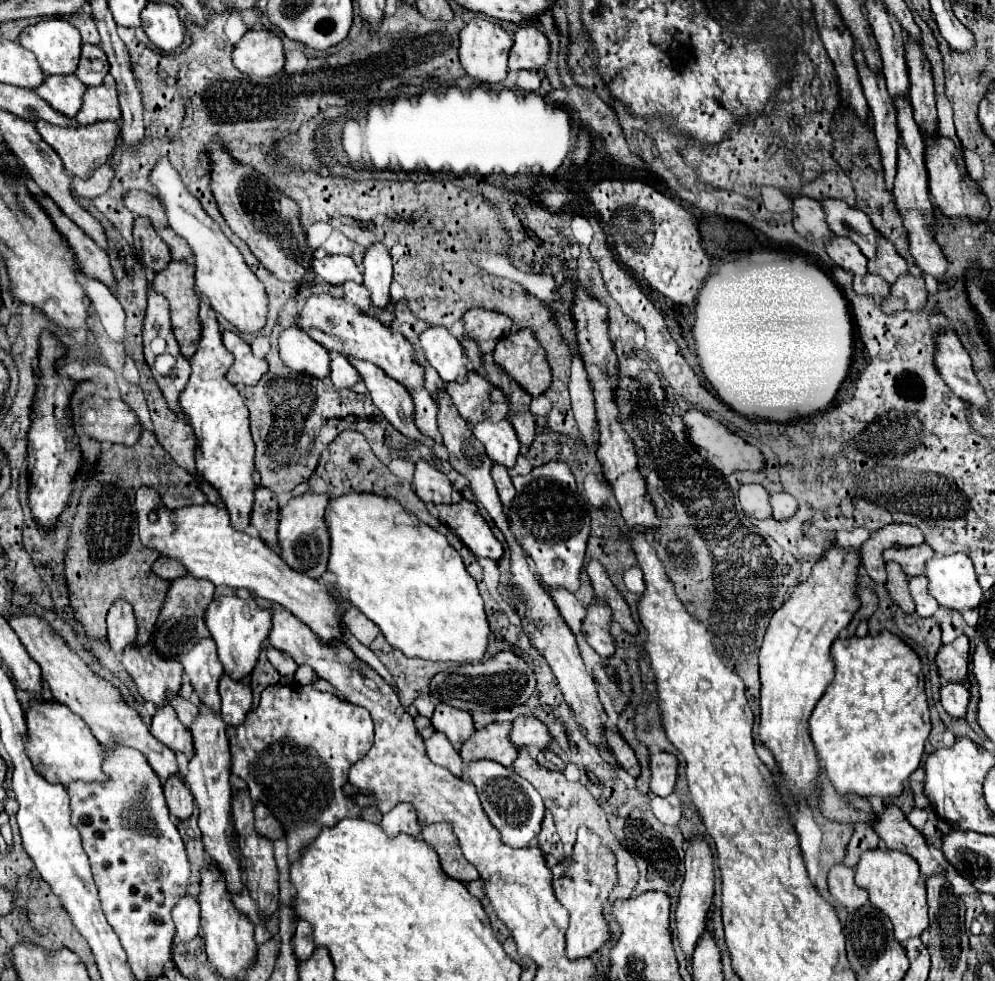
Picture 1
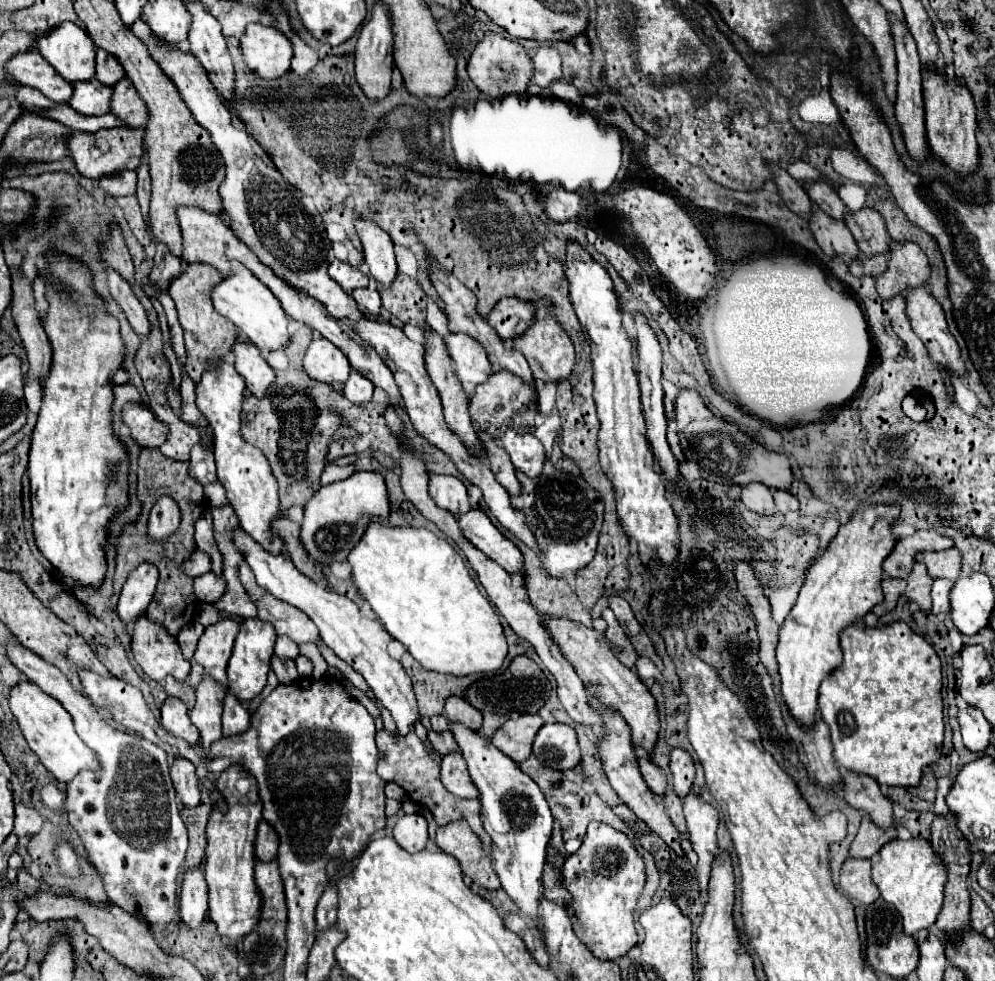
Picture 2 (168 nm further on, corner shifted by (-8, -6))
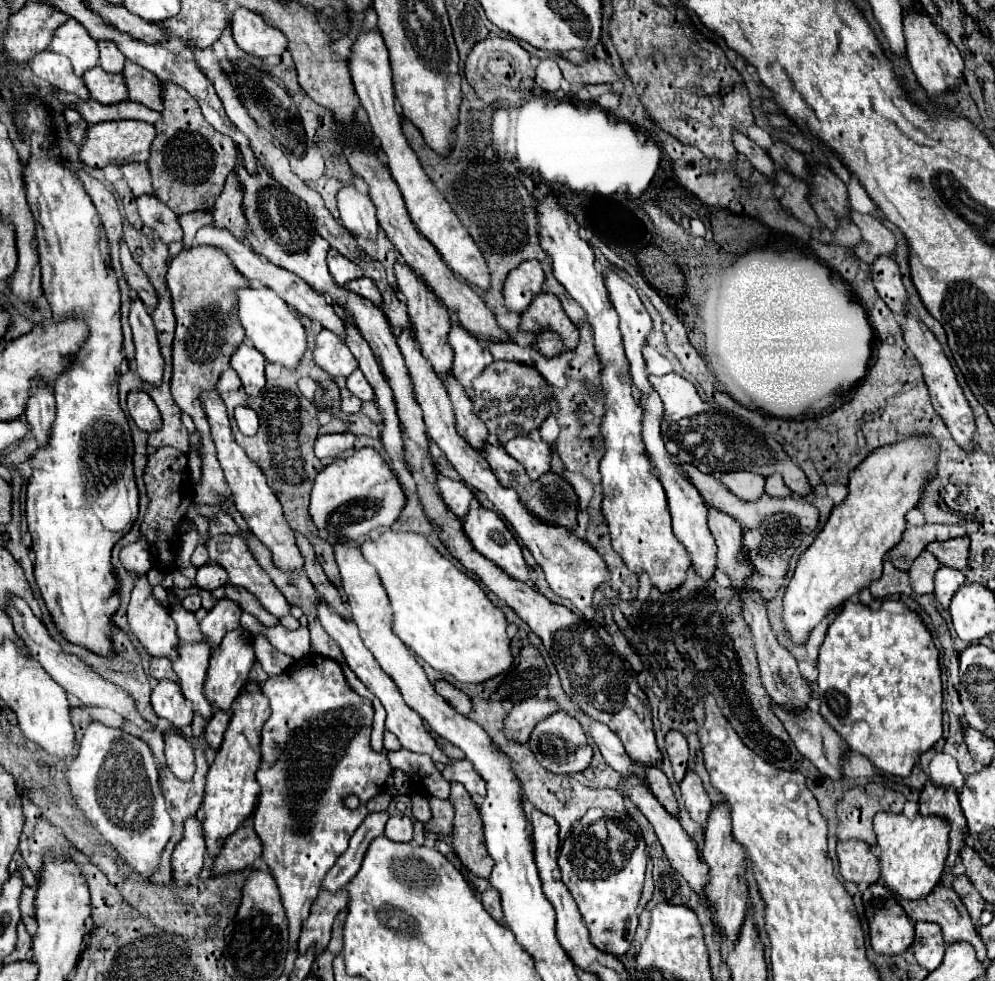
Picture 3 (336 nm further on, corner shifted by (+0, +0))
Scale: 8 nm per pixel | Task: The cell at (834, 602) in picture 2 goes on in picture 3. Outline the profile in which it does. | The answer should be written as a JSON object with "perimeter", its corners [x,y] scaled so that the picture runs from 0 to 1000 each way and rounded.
{"perimeter":[[[914,444],[902,453],[891,453],[877,463],[873,463],[855,483],[853,483],[853,504],[851,508],[841,514],[829,534],[829,538],[823,542],[819,552],[805,565],[799,585],[791,597],[789,603],[789,622],[787,622],[787,634],[799,654],[809,654],[813,644],[831,628],[835,618],[847,616],[857,608],[859,603],[867,601],[875,595],[875,591],[881,591],[887,581],[887,567],[906,552],[906,544],[910,540],[910,524],[920,518],[928,508],[928,497],[934,489],[942,483],[942,467],[944,467],[944,453],[938,444]]]}

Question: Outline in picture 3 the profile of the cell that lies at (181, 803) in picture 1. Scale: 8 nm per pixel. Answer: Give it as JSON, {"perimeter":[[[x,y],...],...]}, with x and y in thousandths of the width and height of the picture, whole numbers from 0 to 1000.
{"perimeter":[[[170,746],[170,750],[164,750],[164,754],[166,754],[166,771],[170,785],[184,797],[192,795],[196,789],[194,760],[188,754],[182,754],[178,746]]]}

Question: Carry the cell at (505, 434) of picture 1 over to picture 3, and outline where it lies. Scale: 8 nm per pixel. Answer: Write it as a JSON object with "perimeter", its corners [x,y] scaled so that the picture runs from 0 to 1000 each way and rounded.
{"perimeter":[[[536,438],[534,444],[520,444],[508,453],[512,465],[522,469],[530,479],[534,489],[540,489],[544,483],[554,479],[554,455],[544,446],[542,438]]]}

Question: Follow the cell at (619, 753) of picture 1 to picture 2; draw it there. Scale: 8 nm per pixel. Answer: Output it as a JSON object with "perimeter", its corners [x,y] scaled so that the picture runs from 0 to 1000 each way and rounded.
{"perimeter":[[[640,773],[642,777],[642,785],[644,785],[644,791],[648,795],[648,799],[652,801],[652,805],[656,809],[666,809],[668,807],[668,801],[670,801],[670,793],[666,789],[666,785],[662,781],[658,781],[652,773]]]}

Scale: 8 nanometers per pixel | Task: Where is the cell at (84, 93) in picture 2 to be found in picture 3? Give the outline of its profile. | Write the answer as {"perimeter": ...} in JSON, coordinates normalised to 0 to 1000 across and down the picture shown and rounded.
{"perimeter":[[[95,67],[87,71],[83,80],[93,102],[99,102],[104,106],[116,106],[116,104],[128,102],[126,77],[110,75],[110,73],[104,73],[102,67]]]}

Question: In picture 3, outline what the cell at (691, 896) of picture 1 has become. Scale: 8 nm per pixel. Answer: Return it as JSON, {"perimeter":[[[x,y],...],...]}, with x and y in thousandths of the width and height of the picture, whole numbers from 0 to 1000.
{"perimeter":[[[690,787],[690,791],[684,795],[684,811],[688,815],[688,822],[694,830],[694,834],[701,840],[709,842],[717,820],[715,820],[713,811],[705,799],[705,793],[698,787]]]}

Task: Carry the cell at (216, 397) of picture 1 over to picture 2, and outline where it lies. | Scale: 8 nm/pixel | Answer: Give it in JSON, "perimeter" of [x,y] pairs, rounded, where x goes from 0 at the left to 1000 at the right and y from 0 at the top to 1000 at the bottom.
{"perimeter":[[[226,365],[210,367],[210,377],[206,377],[202,389],[196,393],[196,412],[200,420],[210,428],[216,440],[216,471],[218,471],[218,487],[228,502],[228,510],[234,516],[240,536],[260,552],[268,563],[280,565],[284,561],[282,548],[270,542],[270,532],[280,524],[280,508],[278,508],[278,489],[272,483],[270,471],[262,459],[254,453],[246,451],[240,442],[242,436],[242,416],[244,416],[244,398],[246,387],[238,381],[234,369],[226,369]]]}

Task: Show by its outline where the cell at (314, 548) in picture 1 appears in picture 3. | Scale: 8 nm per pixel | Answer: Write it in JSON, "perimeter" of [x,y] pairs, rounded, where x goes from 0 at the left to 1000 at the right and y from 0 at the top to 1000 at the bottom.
{"perimeter":[[[367,455],[351,467],[335,469],[319,483],[311,524],[315,532],[325,532],[325,538],[337,548],[359,552],[361,546],[373,542],[375,538],[391,538],[401,528],[407,512],[409,508],[399,483],[381,461]]]}

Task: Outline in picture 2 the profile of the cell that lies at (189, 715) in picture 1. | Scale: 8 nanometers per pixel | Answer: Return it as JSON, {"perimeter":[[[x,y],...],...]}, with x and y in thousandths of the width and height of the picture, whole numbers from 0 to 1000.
{"perimeter":[[[168,689],[164,701],[166,701],[166,705],[168,705],[170,709],[180,712],[180,714],[188,720],[188,724],[194,724],[194,720],[196,720],[196,703],[194,703],[190,697],[178,695],[174,689]]]}

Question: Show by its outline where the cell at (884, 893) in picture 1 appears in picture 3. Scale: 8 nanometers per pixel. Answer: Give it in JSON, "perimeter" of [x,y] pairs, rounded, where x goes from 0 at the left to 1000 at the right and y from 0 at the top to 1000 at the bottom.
{"perimeter":[[[883,828],[877,836],[879,850],[885,864],[885,893],[889,903],[902,909],[906,915],[928,915],[932,913],[946,897],[950,877],[952,877],[952,856],[954,856],[954,838],[946,832],[926,832],[920,830],[912,834],[908,830]]]}

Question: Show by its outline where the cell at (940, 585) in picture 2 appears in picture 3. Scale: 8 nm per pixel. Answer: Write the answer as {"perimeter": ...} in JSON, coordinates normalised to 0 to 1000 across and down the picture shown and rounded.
{"perimeter":[[[946,577],[942,581],[942,585],[940,585],[940,608],[948,620],[954,620],[956,610],[960,608],[962,599],[966,599],[966,595],[970,595],[970,587],[966,581],[960,581],[954,577]]]}

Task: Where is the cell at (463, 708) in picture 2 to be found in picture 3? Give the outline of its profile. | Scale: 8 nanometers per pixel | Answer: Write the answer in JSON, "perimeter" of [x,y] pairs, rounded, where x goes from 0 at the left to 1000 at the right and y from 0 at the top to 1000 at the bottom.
{"perimeter":[[[439,693],[437,695],[437,703],[439,707],[443,707],[461,728],[469,730],[473,726],[473,714],[469,707],[465,707],[463,703],[459,703],[455,697],[451,697],[449,693]]]}

